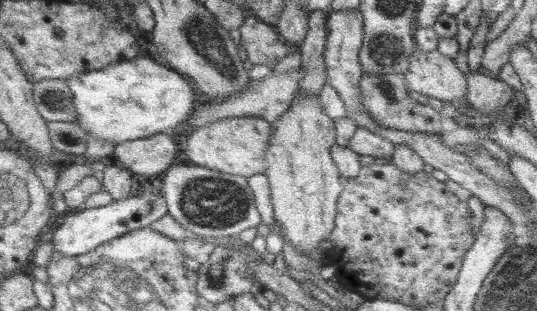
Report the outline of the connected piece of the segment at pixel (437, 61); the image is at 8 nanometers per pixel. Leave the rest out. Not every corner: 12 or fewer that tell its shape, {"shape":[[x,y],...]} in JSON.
{"shape":[[416,45],[408,91],[460,103],[469,88],[453,60]]}

